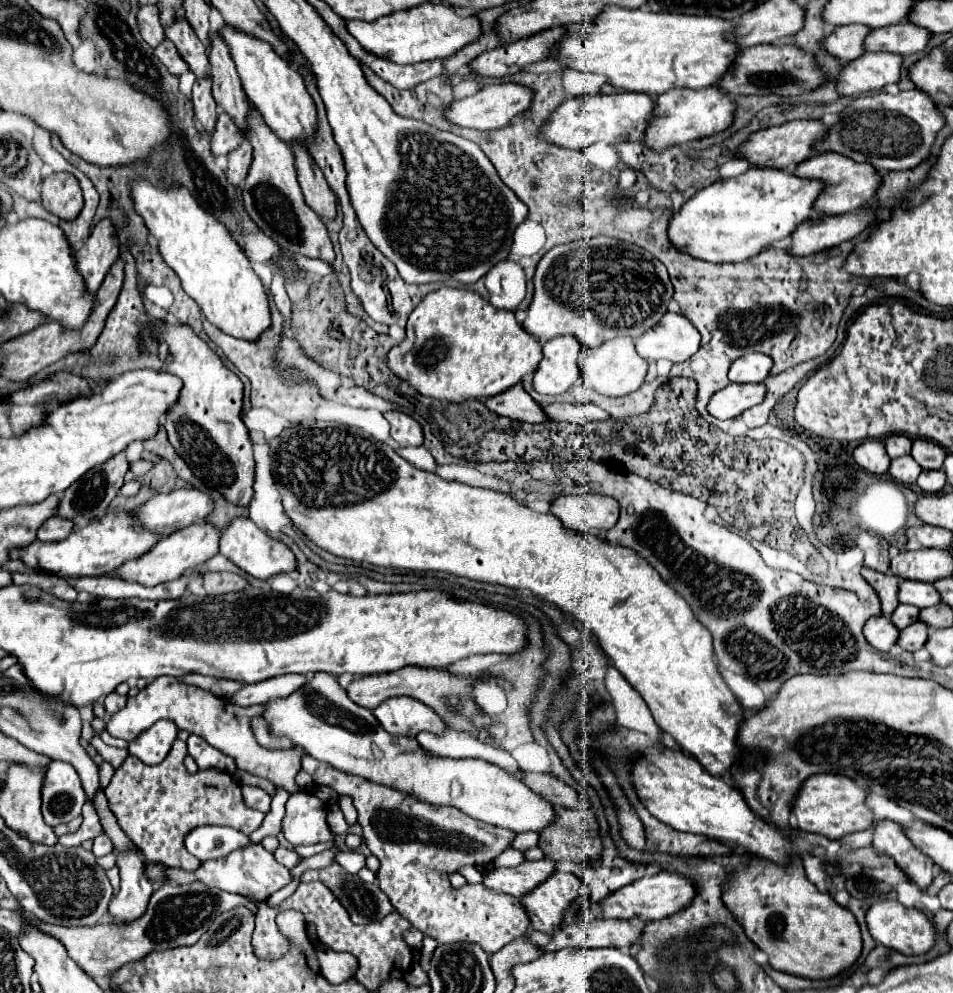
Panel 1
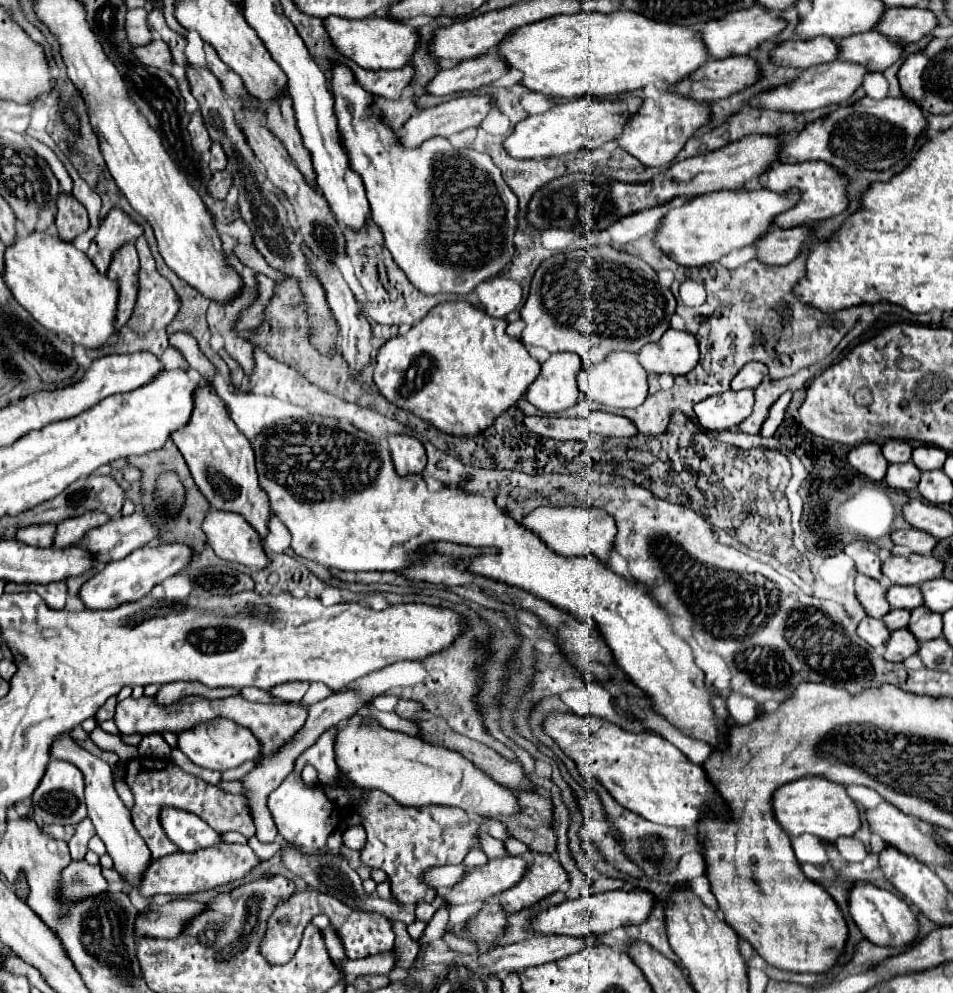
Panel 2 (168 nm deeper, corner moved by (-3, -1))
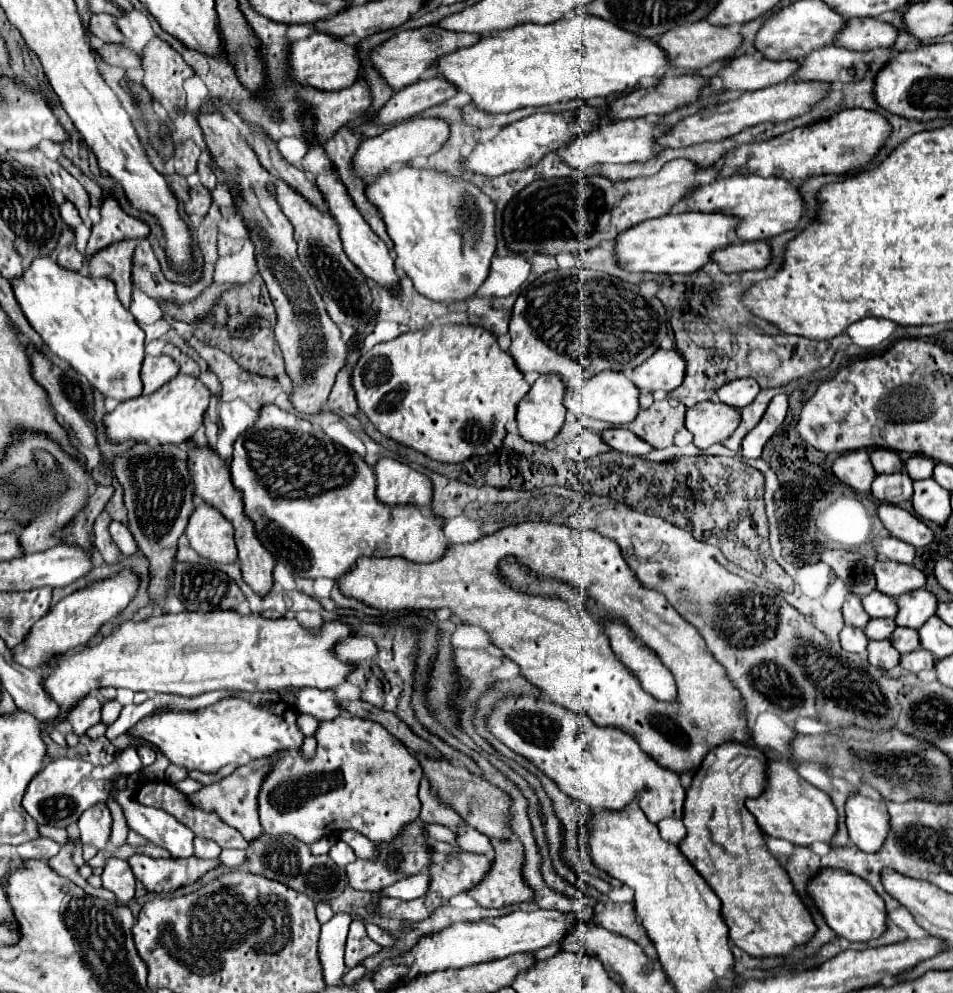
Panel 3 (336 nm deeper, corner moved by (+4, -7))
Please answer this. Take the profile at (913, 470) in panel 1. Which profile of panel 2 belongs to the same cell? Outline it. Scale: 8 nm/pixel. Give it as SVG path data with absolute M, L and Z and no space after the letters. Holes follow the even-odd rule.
M905 462L905 464L889 464L889 470L885 474L885 482L901 492L909 492L913 488L917 488L921 478L921 472L917 470L917 466L913 462Z

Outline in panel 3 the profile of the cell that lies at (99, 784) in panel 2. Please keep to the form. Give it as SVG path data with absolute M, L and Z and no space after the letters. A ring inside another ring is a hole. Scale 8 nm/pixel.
M98 802L92 808L88 808L80 816L78 828L80 828L80 838L84 844L92 844L98 850L106 848L110 840L110 832L112 832L112 814L108 806Z

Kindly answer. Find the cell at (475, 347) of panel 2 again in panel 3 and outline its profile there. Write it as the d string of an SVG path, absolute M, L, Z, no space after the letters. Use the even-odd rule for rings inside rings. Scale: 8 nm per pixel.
M472 324L428 326L412 332L412 336L406 332L390 342L376 344L356 362L352 386L356 390L358 406L384 436L440 462L462 462L470 456L496 452L506 436L506 422L514 420L518 402L530 390L530 384L524 380L524 374L518 370L512 356L498 348L496 336L490 330Z

